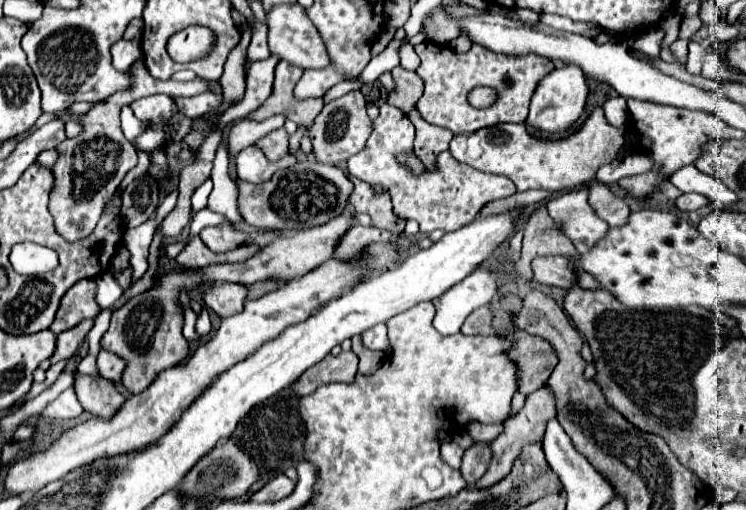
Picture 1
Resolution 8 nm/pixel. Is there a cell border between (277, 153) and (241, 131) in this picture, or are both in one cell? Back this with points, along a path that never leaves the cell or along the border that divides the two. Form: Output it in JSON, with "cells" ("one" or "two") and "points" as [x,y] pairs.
{"cells":"two","points":[[254,145],[254,142],[261,137],[284,127]]}

